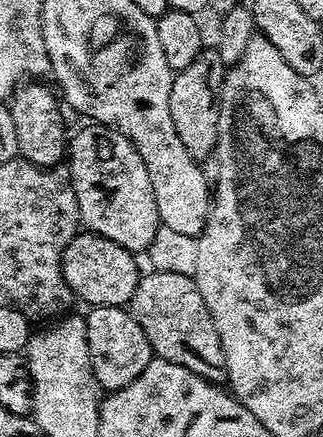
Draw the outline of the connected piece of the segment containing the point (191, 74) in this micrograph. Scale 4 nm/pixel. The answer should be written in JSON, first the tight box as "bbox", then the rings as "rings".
{"bbox":[170,47,224,162],"rings":[[[205,47],[186,66],[186,70],[175,73],[170,86],[170,118],[174,118],[174,130],[190,154],[198,162],[204,162],[215,153],[218,138],[218,110],[220,109],[220,91],[224,85],[224,66],[217,49]]]}

